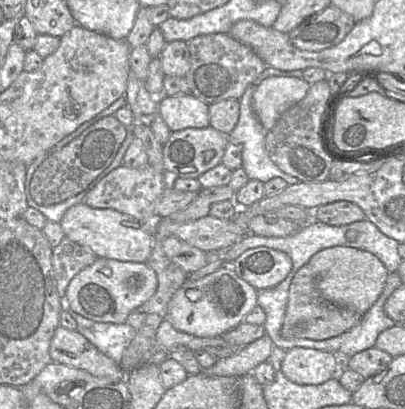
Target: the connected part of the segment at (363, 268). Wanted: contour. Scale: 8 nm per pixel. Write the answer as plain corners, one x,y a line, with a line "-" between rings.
347,246
323,249
314,254
308,264
315,275
316,287
326,301
361,315
377,301
389,275
377,256
366,250

